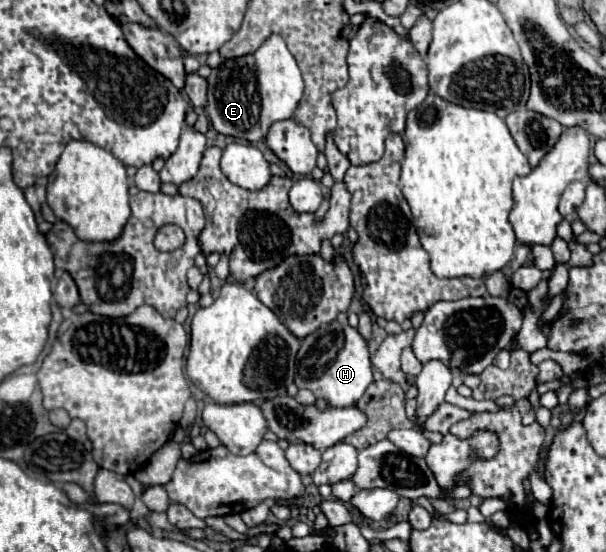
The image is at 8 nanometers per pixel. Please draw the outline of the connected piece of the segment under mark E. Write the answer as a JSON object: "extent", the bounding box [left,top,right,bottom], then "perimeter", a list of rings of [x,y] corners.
{"extent":[206,35,304,143],"perimeter":[[[272,35],[254,55],[222,61],[212,69],[208,77],[206,113],[218,133],[258,143],[266,137],[272,123],[294,115],[302,91],[304,81],[292,53],[280,35]]]}

